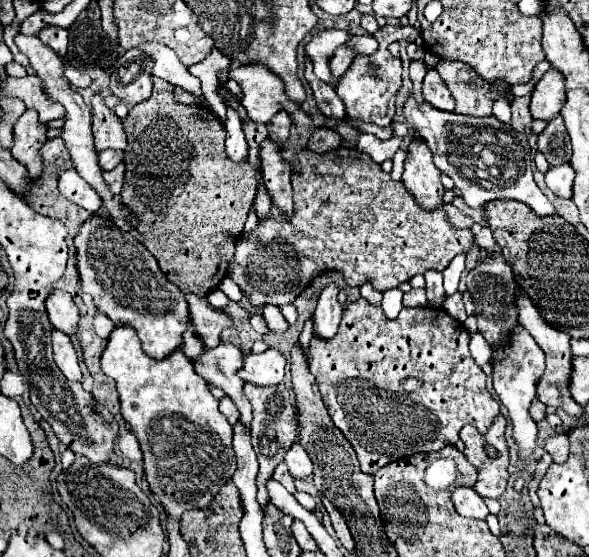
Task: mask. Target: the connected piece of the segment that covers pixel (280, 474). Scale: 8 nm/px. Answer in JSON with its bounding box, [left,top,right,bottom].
[273,463,295,493]

